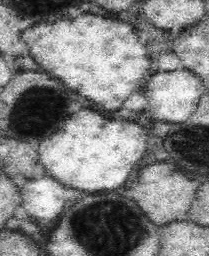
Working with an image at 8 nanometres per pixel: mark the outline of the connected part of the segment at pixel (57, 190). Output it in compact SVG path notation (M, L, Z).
M45 174L40 179L27 179L21 186L22 206L30 219L55 220L67 202L67 188L55 178Z

